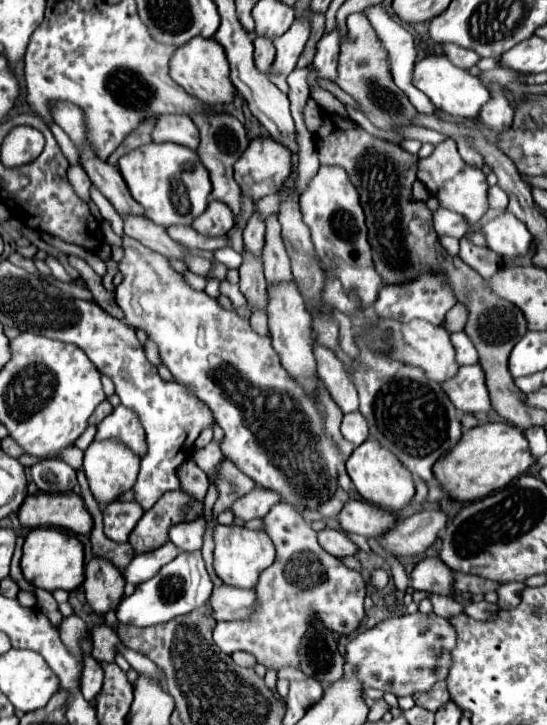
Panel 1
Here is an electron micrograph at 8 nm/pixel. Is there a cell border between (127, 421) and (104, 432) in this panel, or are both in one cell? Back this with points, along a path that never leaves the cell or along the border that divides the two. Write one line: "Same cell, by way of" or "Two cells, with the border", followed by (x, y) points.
Same cell, by way of (123, 421)

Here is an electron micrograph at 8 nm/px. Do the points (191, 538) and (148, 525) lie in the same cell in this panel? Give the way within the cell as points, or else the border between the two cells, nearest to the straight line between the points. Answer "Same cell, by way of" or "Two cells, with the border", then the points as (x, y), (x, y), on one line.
Two cells, with the border (169, 540), (168, 531), (171, 526), (174, 526), (176, 523), (181, 523), (184, 521), (193, 521), (197, 518), (203, 518)

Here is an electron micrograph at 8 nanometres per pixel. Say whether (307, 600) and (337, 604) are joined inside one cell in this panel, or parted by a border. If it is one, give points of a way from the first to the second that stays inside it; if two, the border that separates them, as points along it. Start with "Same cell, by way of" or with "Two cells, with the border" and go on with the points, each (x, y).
Same cell, by way of (334, 605)

